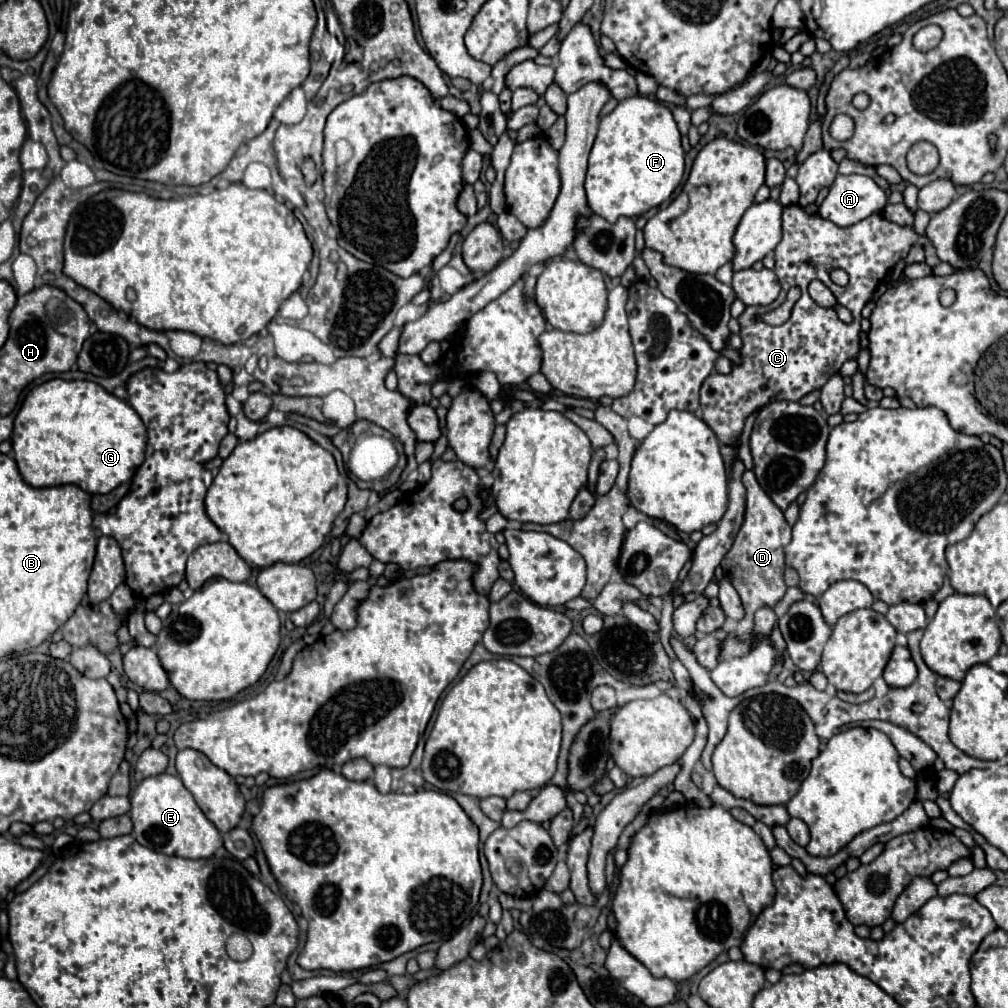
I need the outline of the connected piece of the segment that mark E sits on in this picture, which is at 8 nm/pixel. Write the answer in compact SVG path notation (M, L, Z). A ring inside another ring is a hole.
M159 774L145 778L131 794L131 812L133 820L133 836L139 844L169 856L183 856L183 858L211 858L217 848L223 846L221 832L215 828L213 822L197 806L191 792L183 786L179 776Z

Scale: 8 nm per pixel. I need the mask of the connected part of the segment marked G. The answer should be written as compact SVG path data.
M53 378L35 386L23 400L11 436L15 462L23 480L35 488L75 484L89 494L109 494L119 484L129 482L145 460L147 430L139 414L123 400L91 380Z

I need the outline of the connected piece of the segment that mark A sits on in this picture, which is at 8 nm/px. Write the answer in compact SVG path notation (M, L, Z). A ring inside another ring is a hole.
M837 174L827 198L819 206L819 216L845 228L859 220L881 212L887 204L887 194L869 176Z

